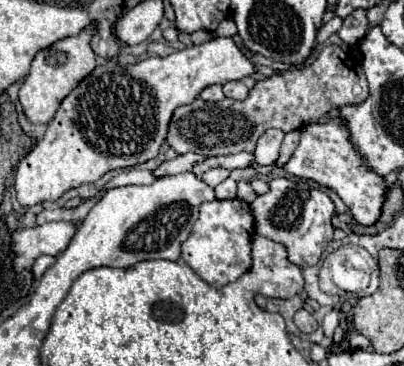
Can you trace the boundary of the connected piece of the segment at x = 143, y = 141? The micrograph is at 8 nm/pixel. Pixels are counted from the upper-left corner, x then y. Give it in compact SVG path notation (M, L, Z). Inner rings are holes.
M214 37L202 45L190 45L182 51L174 51L168 57L148 57L130 67L120 67L114 59L100 63L78 87L62 101L56 117L42 141L18 163L16 167L16 199L24 207L32 207L44 201L58 201L66 191L84 183L96 183L106 171L134 167L158 155L160 145L166 139L168 123L176 107L192 103L198 93L210 85L224 85L232 79L242 79L254 73L254 65L244 57L230 37Z

